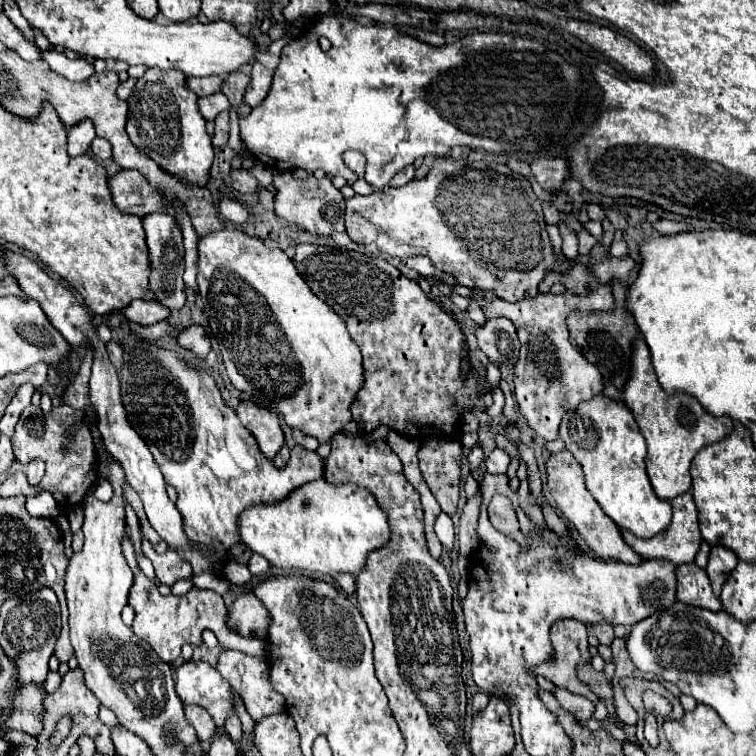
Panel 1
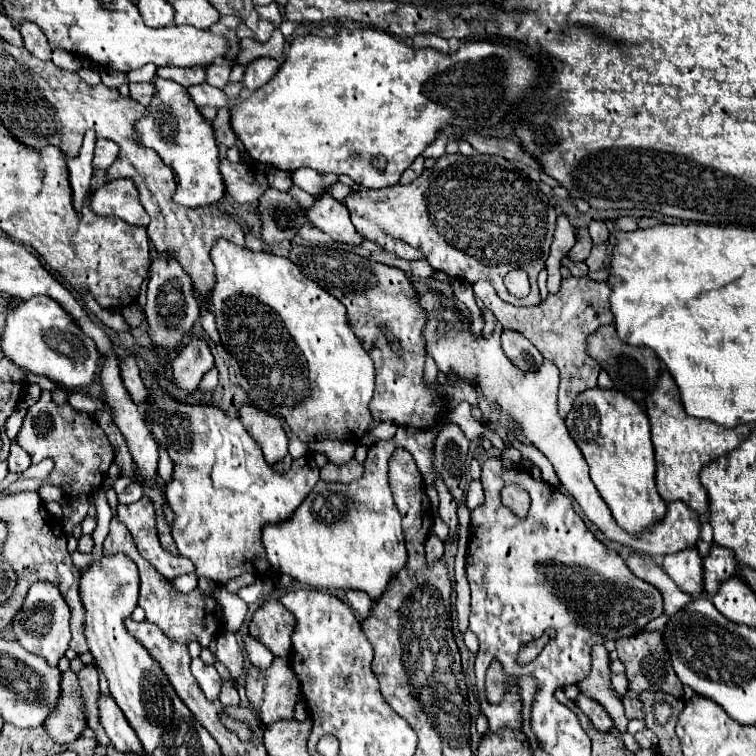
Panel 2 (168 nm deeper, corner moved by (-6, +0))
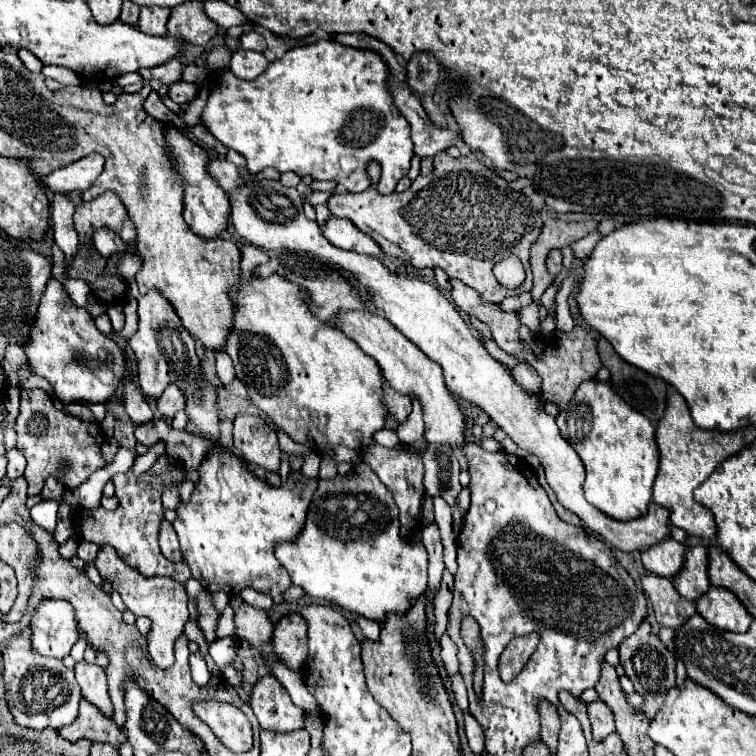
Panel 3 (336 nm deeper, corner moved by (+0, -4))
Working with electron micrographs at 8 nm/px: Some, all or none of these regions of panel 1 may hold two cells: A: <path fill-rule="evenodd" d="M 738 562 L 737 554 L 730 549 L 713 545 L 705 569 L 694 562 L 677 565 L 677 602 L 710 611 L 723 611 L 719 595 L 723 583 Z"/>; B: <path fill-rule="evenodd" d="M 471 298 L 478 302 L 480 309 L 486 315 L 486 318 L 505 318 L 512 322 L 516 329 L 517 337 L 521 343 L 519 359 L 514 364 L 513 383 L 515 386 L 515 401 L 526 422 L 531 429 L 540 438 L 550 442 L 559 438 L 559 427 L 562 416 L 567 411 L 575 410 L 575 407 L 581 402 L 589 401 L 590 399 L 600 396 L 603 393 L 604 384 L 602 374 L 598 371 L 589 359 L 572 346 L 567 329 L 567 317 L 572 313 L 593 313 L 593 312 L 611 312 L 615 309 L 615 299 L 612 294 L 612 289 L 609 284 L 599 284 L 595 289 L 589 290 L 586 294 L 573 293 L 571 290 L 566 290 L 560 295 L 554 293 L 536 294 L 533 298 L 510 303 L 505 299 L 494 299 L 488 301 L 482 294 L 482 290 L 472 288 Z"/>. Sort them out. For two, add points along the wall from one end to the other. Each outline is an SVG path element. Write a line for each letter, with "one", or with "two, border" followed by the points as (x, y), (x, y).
A: two, border (705, 569), (711, 590), (718, 596)
B: one

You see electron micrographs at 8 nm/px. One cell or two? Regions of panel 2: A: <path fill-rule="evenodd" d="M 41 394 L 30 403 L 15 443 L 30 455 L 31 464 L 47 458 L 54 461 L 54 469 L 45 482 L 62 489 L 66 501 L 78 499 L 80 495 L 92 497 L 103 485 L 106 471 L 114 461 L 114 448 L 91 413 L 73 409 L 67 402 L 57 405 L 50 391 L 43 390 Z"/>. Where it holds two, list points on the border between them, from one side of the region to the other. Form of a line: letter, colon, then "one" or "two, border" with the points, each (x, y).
A: one

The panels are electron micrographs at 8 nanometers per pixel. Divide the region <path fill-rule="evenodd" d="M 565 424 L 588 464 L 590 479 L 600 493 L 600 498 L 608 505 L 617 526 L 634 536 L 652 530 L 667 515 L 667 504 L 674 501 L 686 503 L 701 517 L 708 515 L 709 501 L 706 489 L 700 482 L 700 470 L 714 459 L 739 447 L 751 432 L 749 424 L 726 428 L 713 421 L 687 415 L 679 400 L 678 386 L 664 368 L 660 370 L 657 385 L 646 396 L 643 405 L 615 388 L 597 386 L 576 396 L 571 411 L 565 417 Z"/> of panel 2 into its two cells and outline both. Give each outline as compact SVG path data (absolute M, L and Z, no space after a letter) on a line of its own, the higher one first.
M664 368L660 370L657 385L646 396L643 405L651 427L656 466L655 482L660 497L666 504L681 501L701 517L708 515L709 501L706 489L700 482L700 470L714 459L739 447L749 437L750 425L726 428L713 421L687 415L679 400L678 386Z
M597 386L576 396L565 424L617 526L629 535L640 536L660 523L667 515L667 504L656 488L654 447L644 405L615 388Z

